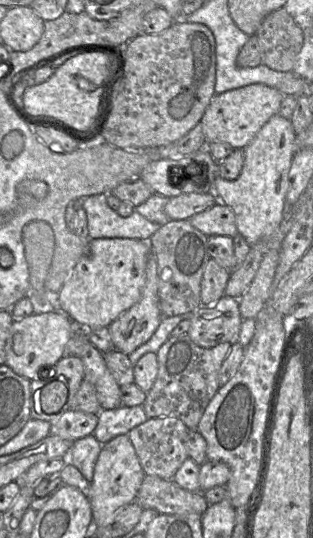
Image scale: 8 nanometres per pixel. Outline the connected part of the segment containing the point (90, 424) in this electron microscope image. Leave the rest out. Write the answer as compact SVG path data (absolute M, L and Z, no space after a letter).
M69 410L57 422L50 424L51 435L74 443L93 434L98 424L98 414Z

